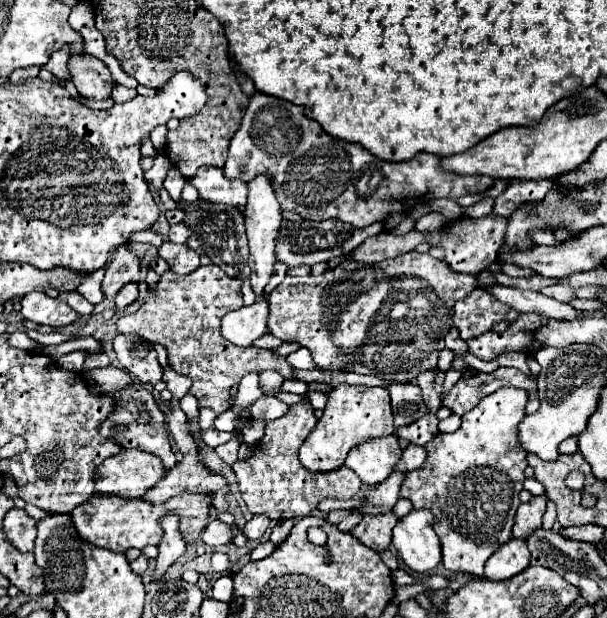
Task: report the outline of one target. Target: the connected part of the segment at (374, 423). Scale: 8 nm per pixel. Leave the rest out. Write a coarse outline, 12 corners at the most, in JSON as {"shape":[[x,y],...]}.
{"shape":[[338,385],[300,447],[308,471],[340,469],[394,435],[386,387]]}

